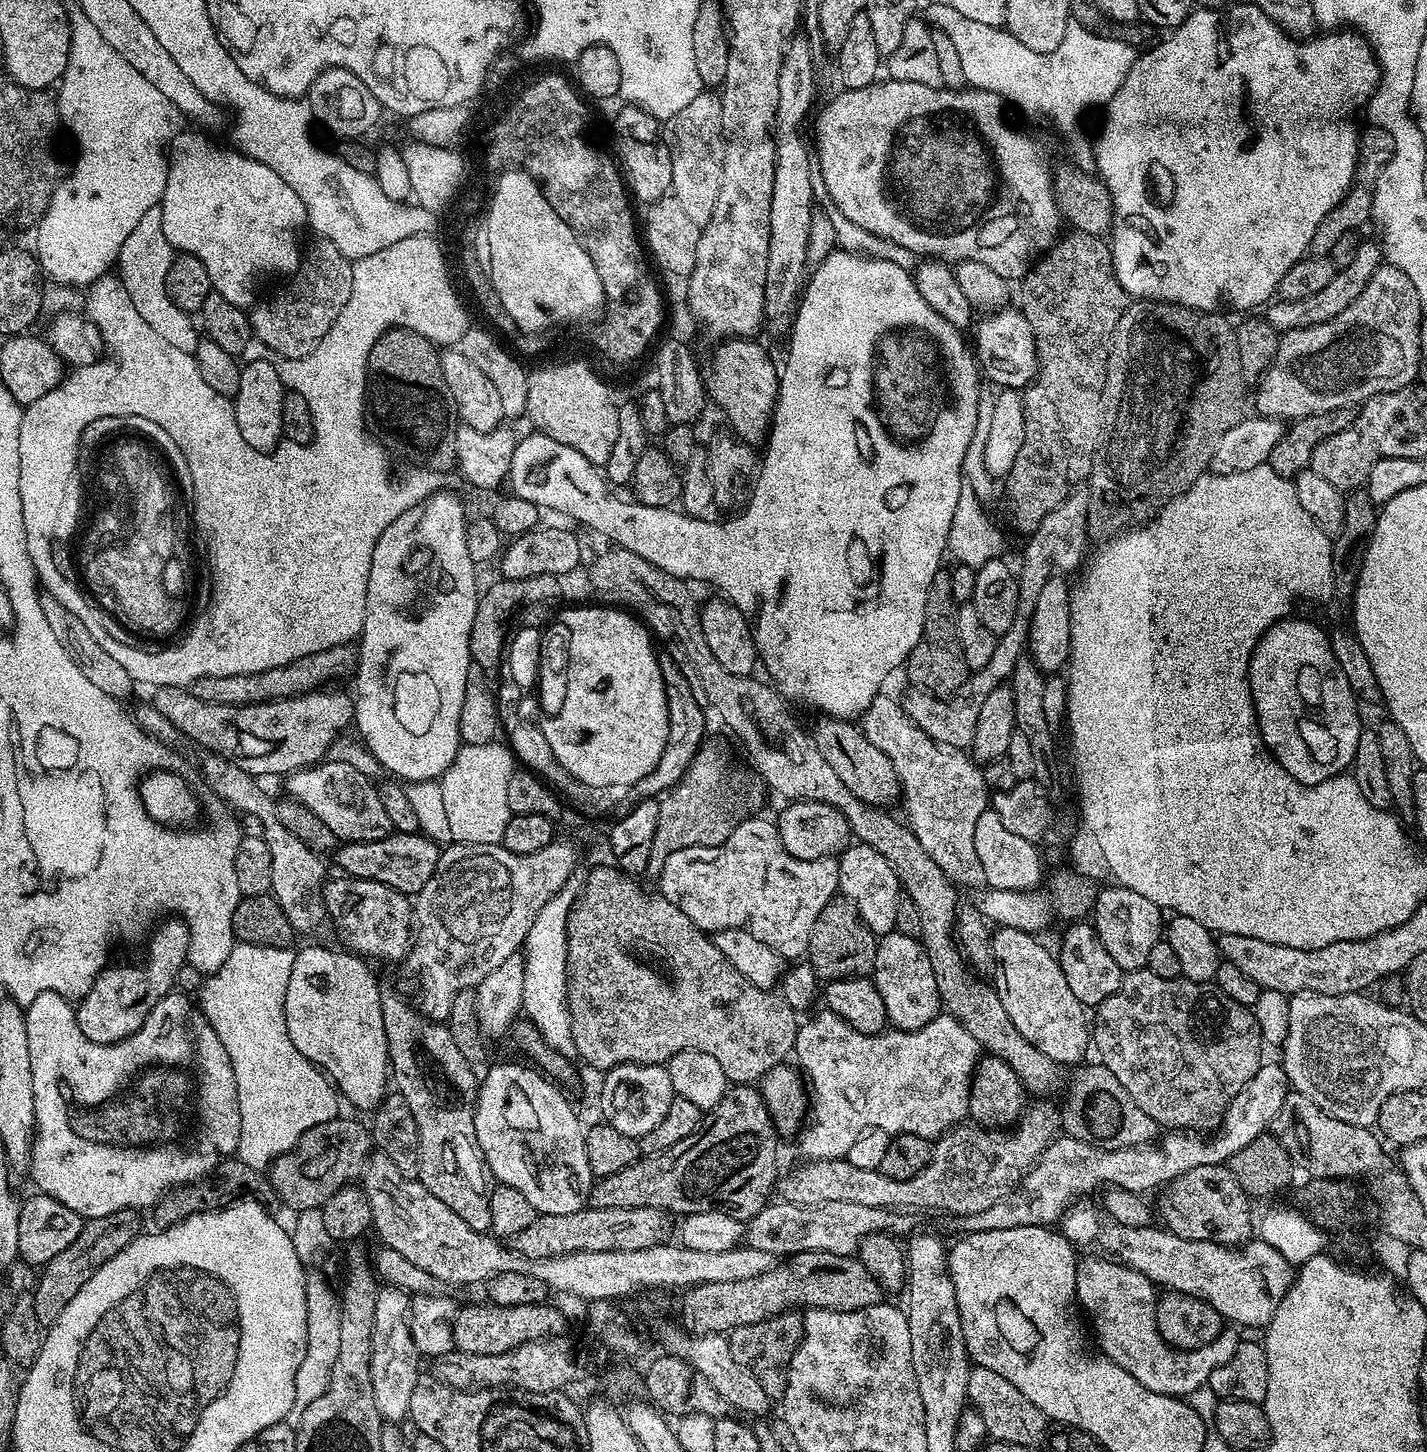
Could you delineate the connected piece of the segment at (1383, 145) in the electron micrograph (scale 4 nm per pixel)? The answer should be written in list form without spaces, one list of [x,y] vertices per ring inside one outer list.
[[[1368,126],[1368,129],[1361,131],[1358,136],[1358,147],[1356,149],[1356,172],[1351,187],[1344,193],[1334,210],[1318,222],[1318,230],[1314,230],[1312,247],[1310,249],[1313,256],[1327,256],[1334,250],[1334,242],[1342,238],[1342,234],[1356,232],[1365,223],[1372,219],[1372,189],[1376,186],[1376,179],[1380,176],[1380,171],[1388,165],[1390,158],[1394,154],[1394,138],[1386,130],[1375,126]]]

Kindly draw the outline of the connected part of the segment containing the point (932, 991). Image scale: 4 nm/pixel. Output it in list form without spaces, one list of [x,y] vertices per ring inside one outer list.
[[[895,930],[879,937],[871,979],[876,981],[878,994],[882,994],[882,1003],[886,1006],[888,1022],[893,1029],[916,1032],[929,1024],[935,1016],[941,1015],[942,1005],[936,975],[923,943],[917,937]]]

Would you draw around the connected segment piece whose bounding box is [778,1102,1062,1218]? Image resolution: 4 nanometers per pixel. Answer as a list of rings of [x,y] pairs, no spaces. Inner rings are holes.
[[[1036,1102],[1023,1113],[1014,1130],[989,1130],[981,1126],[964,1128],[957,1126],[944,1133],[935,1141],[930,1162],[914,1178],[895,1180],[886,1178],[879,1170],[861,1170],[858,1166],[850,1166],[846,1158],[834,1160],[809,1159],[808,1164],[800,1164],[778,1180],[779,1191],[784,1191],[783,1199],[790,1204],[825,1204],[826,1202],[858,1202],[858,1206],[871,1208],[891,1208],[893,1210],[909,1210],[908,1208],[937,1208],[940,1212],[954,1212],[958,1218],[976,1214],[994,1206],[994,1202],[1005,1200],[1023,1180],[1024,1175],[1032,1169],[1040,1158],[1041,1152],[1056,1139],[1062,1125],[1055,1107],[1048,1102]]]

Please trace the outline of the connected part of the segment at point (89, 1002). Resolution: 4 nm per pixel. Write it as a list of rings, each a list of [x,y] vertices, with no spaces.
[[[182,922],[172,923],[176,924],[159,925],[160,932],[158,928],[151,937],[152,950],[148,961],[141,968],[106,968],[94,982],[90,994],[75,1005],[78,1030],[82,1030],[90,1042],[116,1044],[134,1035],[146,1022],[150,1010],[154,1010],[154,1006],[173,991],[176,971],[188,959],[188,928]]]

